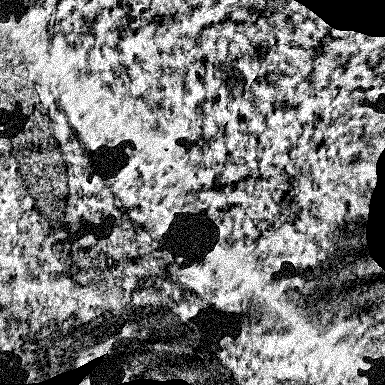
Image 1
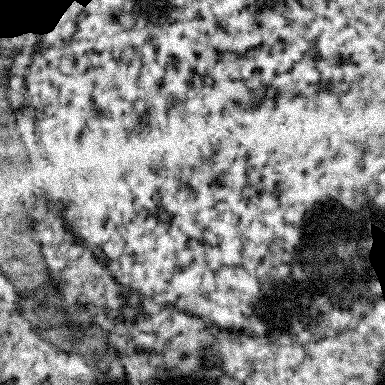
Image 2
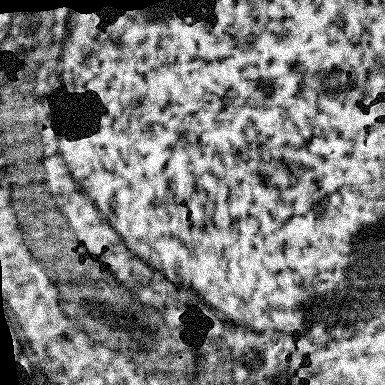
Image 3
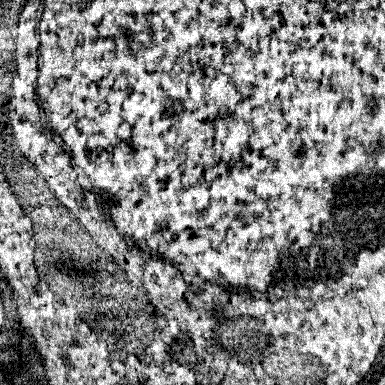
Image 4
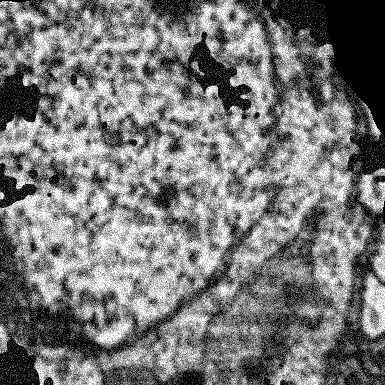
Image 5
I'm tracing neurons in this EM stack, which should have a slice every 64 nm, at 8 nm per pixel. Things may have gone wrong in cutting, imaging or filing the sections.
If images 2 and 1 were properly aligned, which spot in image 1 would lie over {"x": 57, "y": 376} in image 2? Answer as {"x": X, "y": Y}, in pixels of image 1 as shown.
{"x": 82, "y": 326}

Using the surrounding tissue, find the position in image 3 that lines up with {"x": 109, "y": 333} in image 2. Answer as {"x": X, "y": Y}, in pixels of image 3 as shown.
{"x": 174, "y": 338}

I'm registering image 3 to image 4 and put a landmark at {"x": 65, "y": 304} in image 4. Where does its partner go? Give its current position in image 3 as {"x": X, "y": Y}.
{"x": 104, "y": 346}

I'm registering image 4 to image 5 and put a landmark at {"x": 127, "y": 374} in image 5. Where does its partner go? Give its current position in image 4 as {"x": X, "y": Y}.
{"x": 234, "y": 321}

